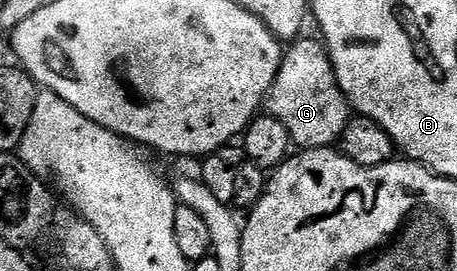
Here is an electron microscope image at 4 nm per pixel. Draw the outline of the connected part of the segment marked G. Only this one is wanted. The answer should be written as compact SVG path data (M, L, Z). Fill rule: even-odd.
M302 36L284 51L277 79L269 90L267 99L268 113L275 120L279 120L283 128L287 128L290 143L301 150L324 150L340 143L341 133L351 120L351 107L344 92L339 88L329 52L316 37L314 38Z

